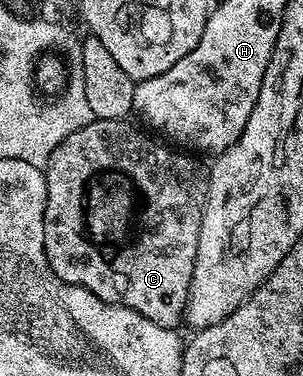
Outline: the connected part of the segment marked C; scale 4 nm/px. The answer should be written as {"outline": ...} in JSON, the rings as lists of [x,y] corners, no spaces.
{"outline":[[[94,119],[87,126],[75,130],[75,134],[67,134],[59,146],[55,146],[49,160],[44,164],[43,171],[47,182],[47,202],[45,203],[45,217],[43,218],[43,246],[47,254],[47,262],[51,270],[63,282],[83,286],[91,290],[103,302],[118,304],[127,310],[135,310],[143,314],[151,322],[164,328],[176,329],[177,323],[182,323],[185,314],[185,303],[189,301],[189,287],[195,270],[195,254],[199,242],[199,226],[205,209],[205,199],[209,193],[209,177],[206,169],[201,169],[201,164],[189,154],[182,154],[164,143],[156,144],[152,135],[144,136],[135,125],[129,124],[128,119],[99,120]]]}

